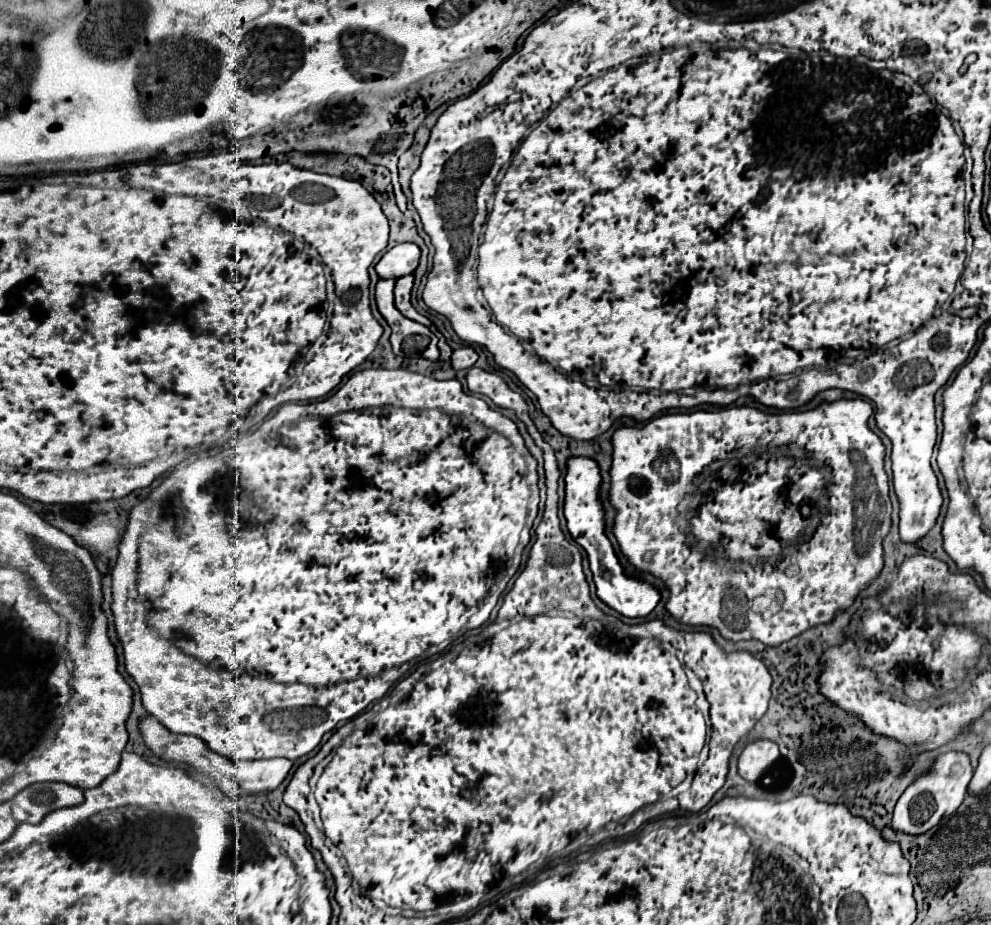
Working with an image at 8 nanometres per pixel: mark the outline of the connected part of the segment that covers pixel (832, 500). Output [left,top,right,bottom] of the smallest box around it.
[608,399,892,647]

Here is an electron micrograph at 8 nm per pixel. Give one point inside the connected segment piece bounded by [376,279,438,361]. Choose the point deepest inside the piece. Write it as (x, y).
(409, 339)

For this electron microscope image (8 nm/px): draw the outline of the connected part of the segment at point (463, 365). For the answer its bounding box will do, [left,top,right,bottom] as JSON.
[450,345,478,371]

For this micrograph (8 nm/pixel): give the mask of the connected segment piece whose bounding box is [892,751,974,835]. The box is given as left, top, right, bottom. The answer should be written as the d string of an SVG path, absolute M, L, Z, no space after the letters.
M948 751L948 753L938 755L934 759L934 763L930 765L930 769L924 771L922 775L918 775L912 781L912 785L908 785L906 791L900 795L900 799L894 807L894 819L892 819L894 831L918 835L918 833L924 833L924 831L936 827L942 819L948 819L964 801L972 773L974 773L974 769L972 769L970 757L966 753Z

